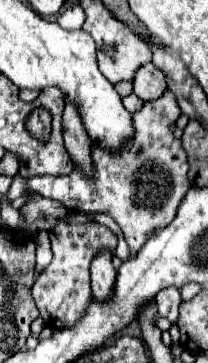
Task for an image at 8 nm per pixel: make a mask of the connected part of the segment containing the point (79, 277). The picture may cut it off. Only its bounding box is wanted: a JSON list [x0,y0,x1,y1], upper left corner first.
[33,222,117,330]

